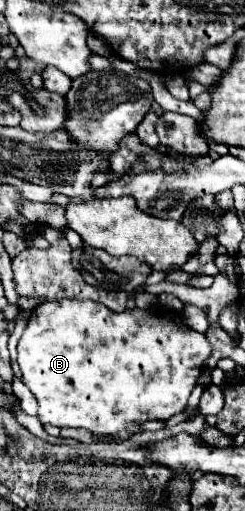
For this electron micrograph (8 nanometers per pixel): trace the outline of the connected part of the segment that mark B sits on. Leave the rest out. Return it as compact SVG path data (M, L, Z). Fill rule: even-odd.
M53 300L53 302L43 302L41 306L37 306L31 312L31 318L27 322L27 328L19 340L17 346L17 362L21 368L21 380L25 382L25 386L29 386L29 390L35 394L37 402L39 402L39 420L41 424L55 424L61 428L85 428L91 434L101 434L101 436L111 436L119 430L123 430L127 424L145 424L149 420L167 420L175 414L181 414L187 410L189 404L189 396L191 390L197 384L199 374L205 368L207 358L211 356L211 344L207 342L205 334L191 330L177 314L163 310L161 306L153 306L153 308L133 308L133 310L125 310L121 314L111 312L107 306L93 302L93 300Z

